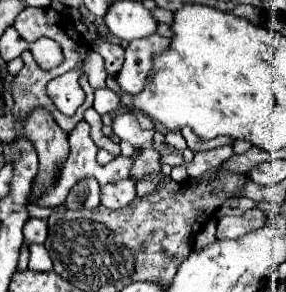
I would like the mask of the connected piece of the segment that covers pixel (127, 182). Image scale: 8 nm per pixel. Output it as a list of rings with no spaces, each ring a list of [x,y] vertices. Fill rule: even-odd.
[[[132,177],[102,187],[102,205],[106,205],[108,209],[126,207],[134,197],[136,197],[136,183]]]

